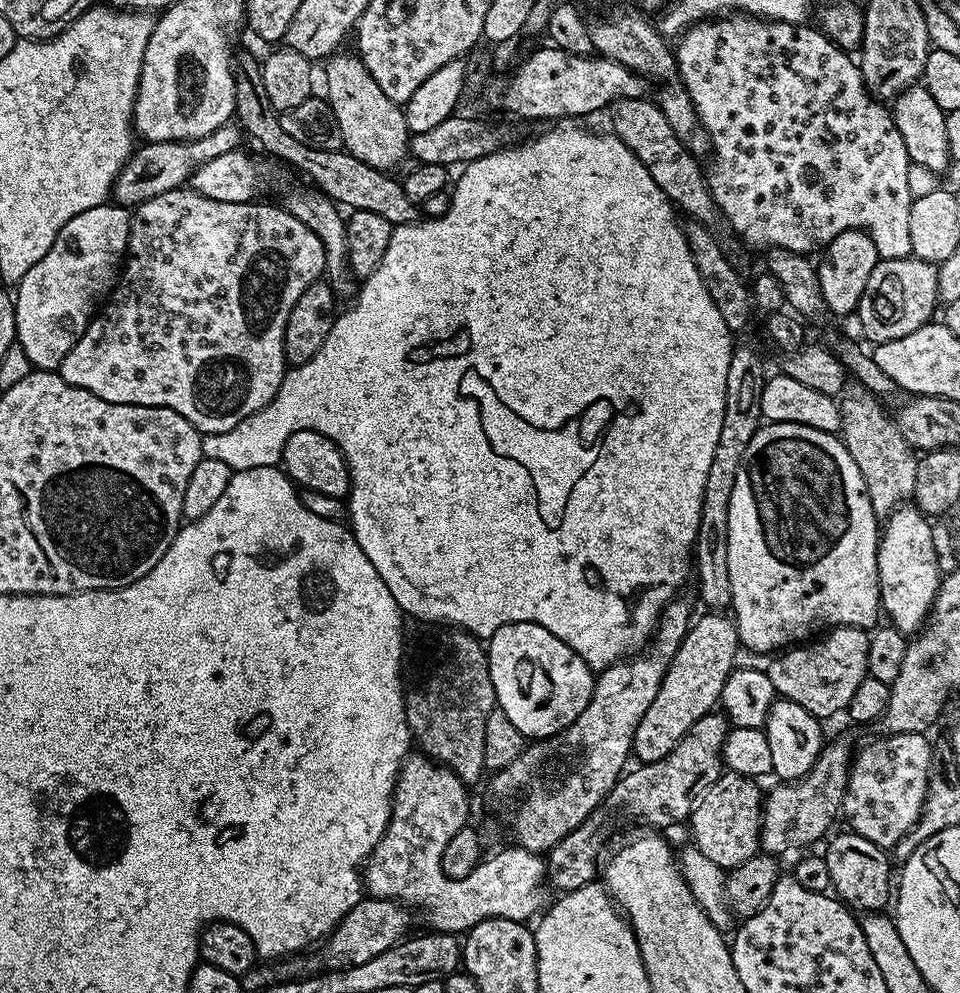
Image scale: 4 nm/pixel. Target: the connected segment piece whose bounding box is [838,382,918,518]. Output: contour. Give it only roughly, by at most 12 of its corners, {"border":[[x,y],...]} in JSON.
{"border":[[866,386],[838,397],[877,518],[912,500],[917,453]]}

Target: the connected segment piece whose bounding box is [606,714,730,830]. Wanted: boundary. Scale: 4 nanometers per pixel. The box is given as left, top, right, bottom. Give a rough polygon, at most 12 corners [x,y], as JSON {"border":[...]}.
{"border":[[703,716],[658,762],[625,771],[607,807],[672,828],[722,775],[730,724]]}

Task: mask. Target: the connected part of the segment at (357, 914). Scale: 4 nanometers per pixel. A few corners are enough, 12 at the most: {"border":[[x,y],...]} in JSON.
{"border":[[361,898],[328,933],[336,966],[370,962],[409,935],[395,900]]}

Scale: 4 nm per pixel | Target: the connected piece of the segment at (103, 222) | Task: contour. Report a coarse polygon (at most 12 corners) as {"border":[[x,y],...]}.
{"border":[[132,212],[70,218],[15,285],[16,344],[59,369],[116,287]]}

